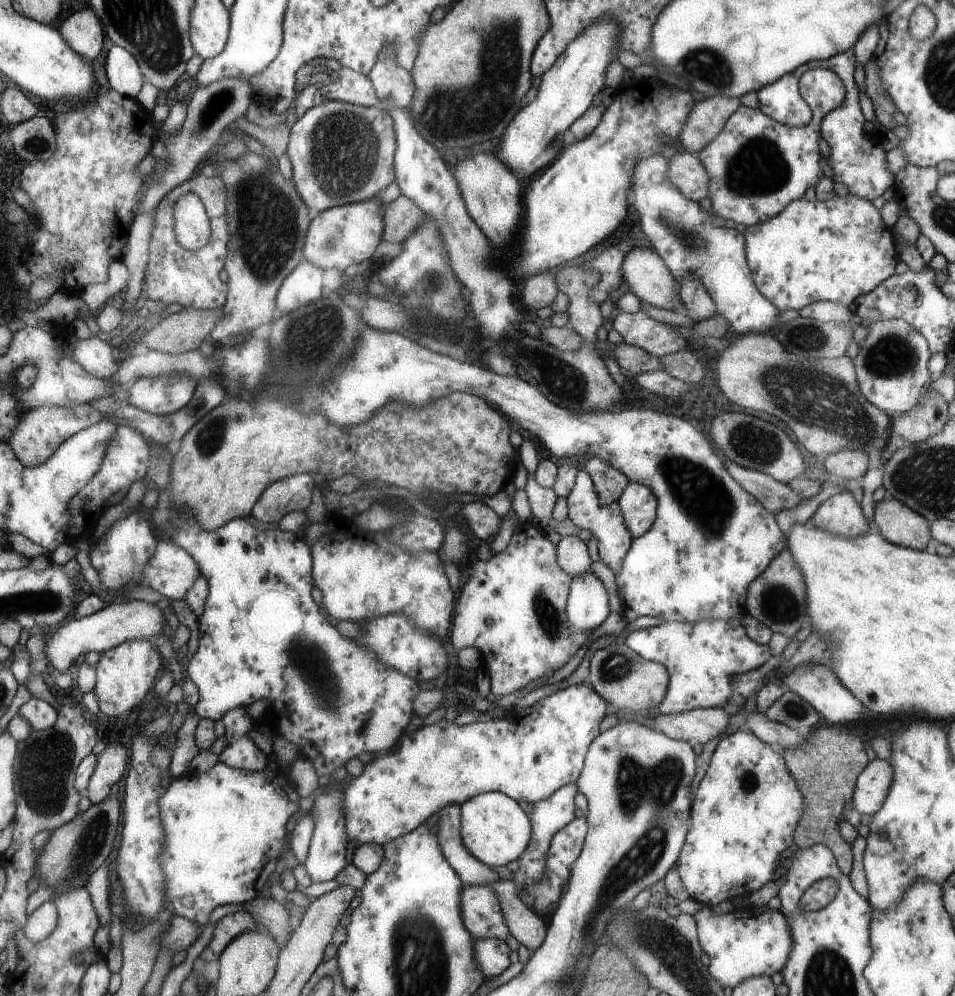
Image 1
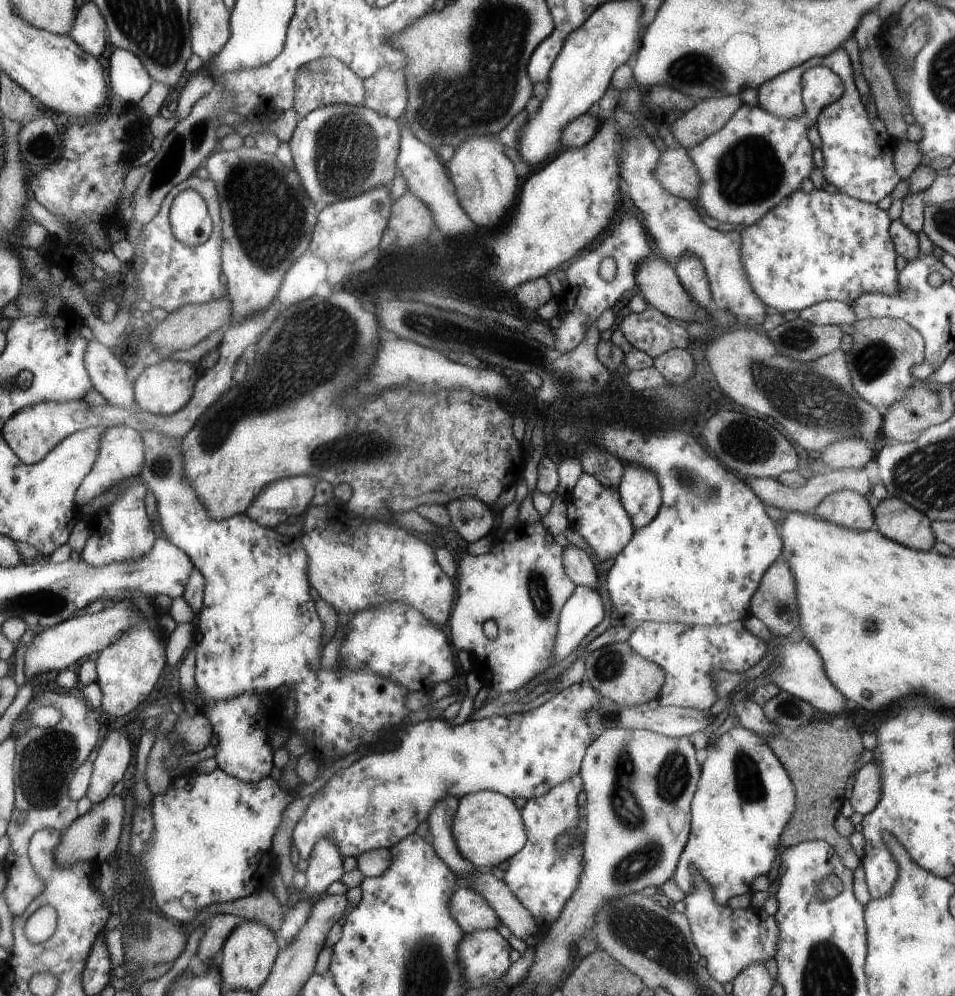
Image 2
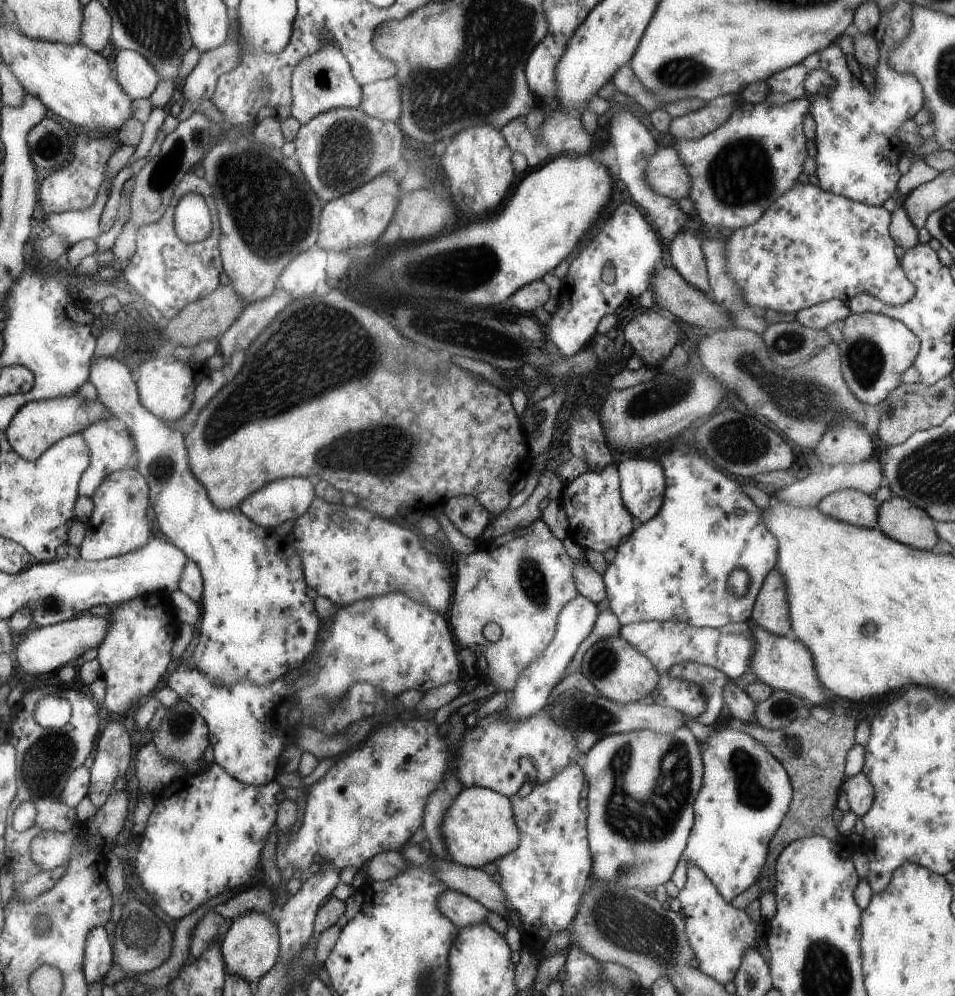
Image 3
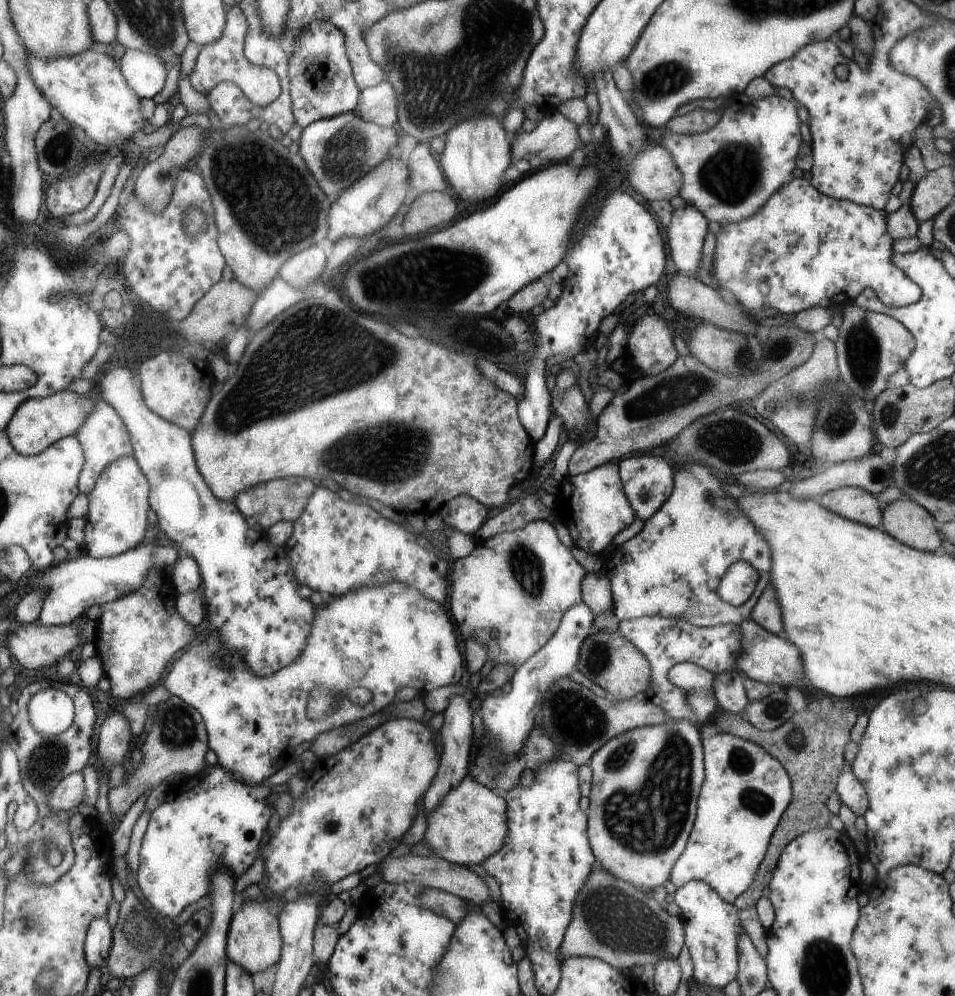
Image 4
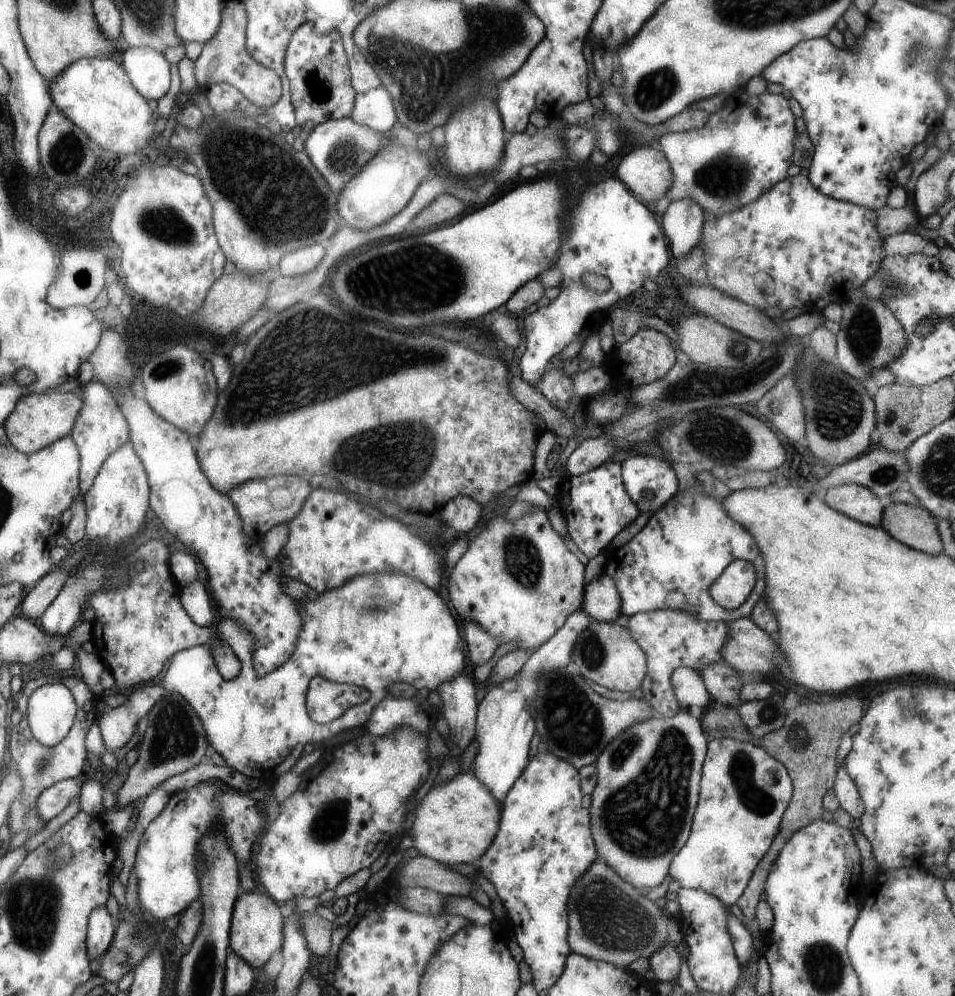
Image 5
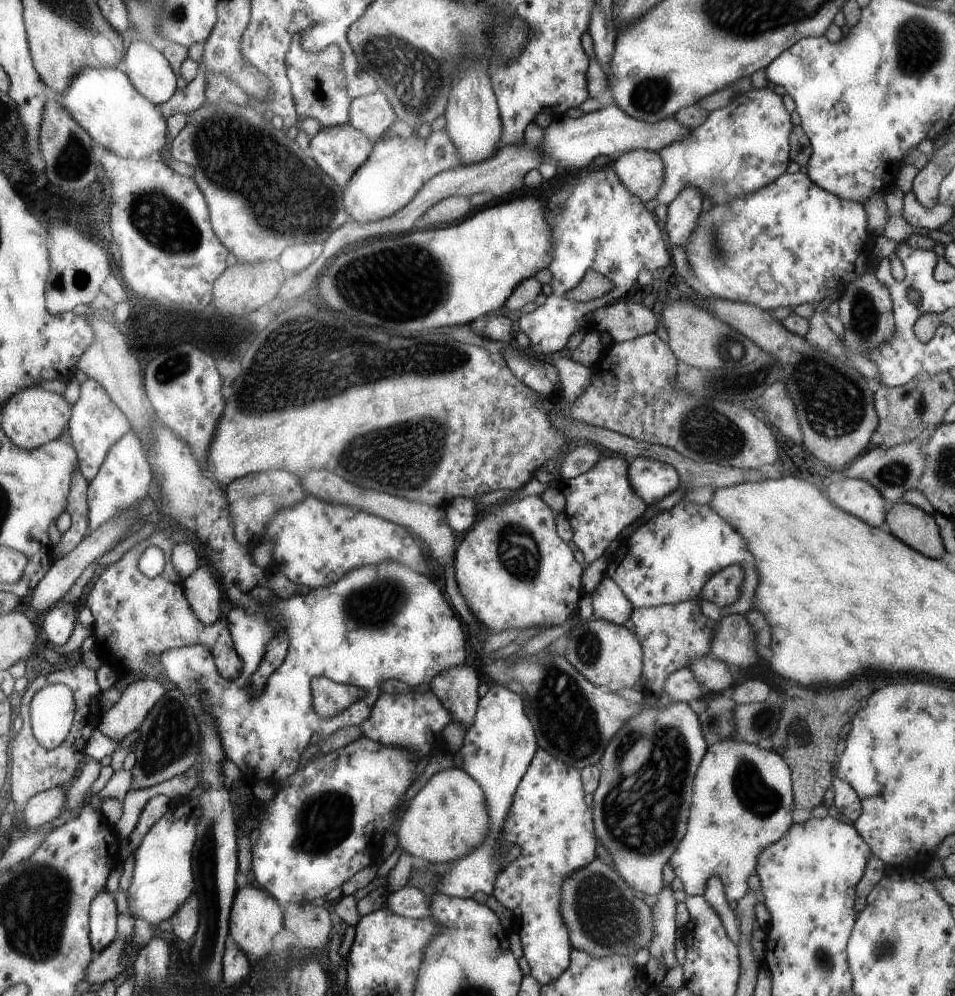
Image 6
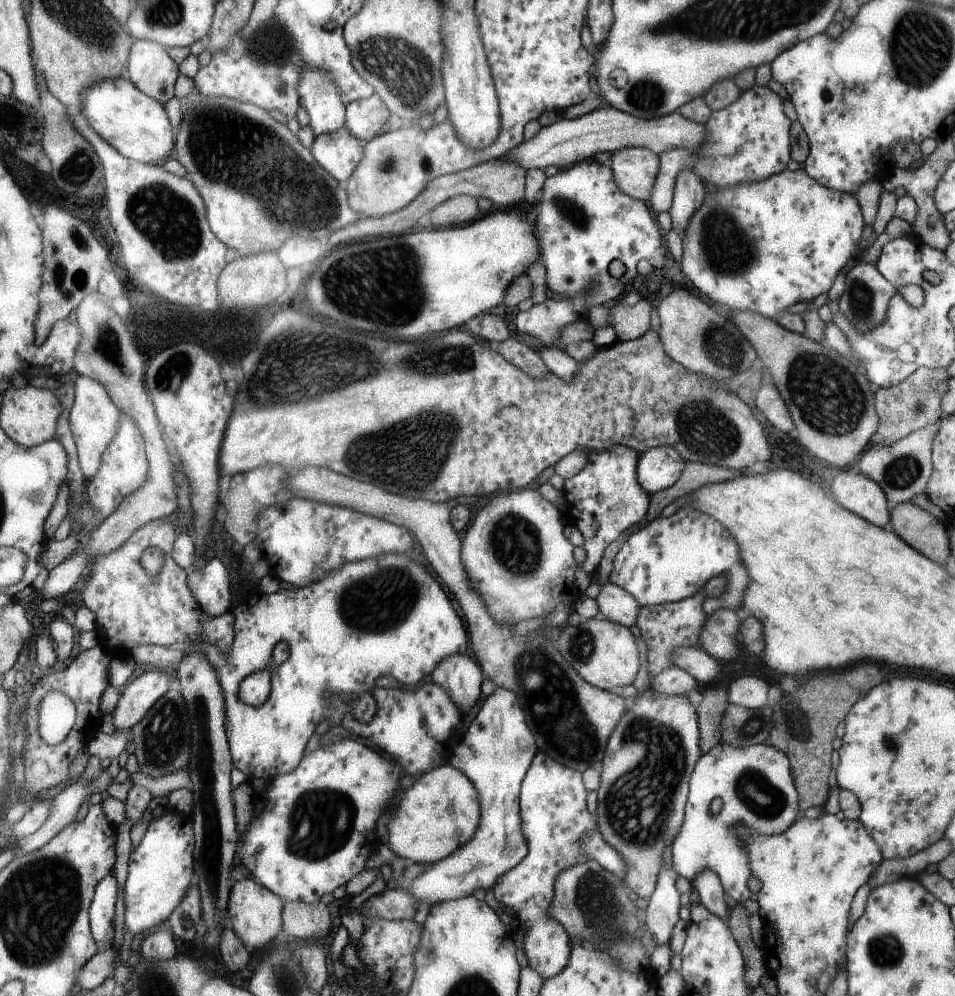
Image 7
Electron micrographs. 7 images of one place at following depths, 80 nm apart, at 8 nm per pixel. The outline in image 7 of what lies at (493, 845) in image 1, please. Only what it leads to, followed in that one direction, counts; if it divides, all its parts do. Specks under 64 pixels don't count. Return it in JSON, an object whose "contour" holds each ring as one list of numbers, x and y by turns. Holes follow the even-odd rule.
{"contour":[[447,762,439,767,425,772,413,784,405,789,403,798,391,808,391,814,382,822,382,834,388,848,401,858,413,860,415,863,434,863,448,857,461,845,472,840,480,824,479,794,473,782,460,770,453,768]]}

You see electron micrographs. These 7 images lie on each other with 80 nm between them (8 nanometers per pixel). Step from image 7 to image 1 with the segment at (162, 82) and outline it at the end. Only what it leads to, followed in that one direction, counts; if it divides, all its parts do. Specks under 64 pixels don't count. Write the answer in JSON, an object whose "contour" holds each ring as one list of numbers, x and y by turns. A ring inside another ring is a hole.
{"contour":[[114,45,108,52,104,83,129,98,137,98,146,80,138,60,119,45]]}

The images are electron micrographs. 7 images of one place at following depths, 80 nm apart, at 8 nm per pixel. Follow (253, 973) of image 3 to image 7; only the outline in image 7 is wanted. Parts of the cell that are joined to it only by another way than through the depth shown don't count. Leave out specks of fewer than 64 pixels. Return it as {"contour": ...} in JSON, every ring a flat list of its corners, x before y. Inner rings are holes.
{"contour":[[253,877,246,878,233,884,227,916,239,939,253,949,261,949,273,941,284,928,284,903,278,894,258,883]]}

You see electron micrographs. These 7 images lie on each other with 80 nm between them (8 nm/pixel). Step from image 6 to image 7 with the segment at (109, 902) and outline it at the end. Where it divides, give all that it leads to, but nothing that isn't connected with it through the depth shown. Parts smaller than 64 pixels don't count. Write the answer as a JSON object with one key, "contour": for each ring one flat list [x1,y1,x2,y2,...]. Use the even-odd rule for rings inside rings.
{"contour":[[108,874,97,885,96,896,90,908,92,931,97,942,111,942,115,934,115,906,117,906,117,878]]}

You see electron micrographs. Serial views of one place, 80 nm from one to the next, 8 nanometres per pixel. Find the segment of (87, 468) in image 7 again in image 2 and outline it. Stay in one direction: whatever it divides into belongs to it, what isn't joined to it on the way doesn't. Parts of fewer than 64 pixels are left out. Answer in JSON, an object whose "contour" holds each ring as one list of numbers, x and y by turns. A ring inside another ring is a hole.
{"contour":[[117,425,105,428,101,437,100,449,93,470,85,477,76,492,79,508,93,502,97,496,105,494,111,488,125,482,131,476,142,474,145,466,146,452,144,436,141,431,129,425]]}

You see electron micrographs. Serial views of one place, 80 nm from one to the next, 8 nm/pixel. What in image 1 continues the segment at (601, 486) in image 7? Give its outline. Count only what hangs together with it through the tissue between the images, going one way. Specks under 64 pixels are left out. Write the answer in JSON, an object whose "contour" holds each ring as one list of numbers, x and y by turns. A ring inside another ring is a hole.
{"contour":[[583,469,576,474,573,488,566,496,567,518,580,529,582,535,590,534,597,540,598,560,615,574,622,568,625,556,632,542,632,535,626,529,620,513,618,501,605,505,600,502,592,478]]}

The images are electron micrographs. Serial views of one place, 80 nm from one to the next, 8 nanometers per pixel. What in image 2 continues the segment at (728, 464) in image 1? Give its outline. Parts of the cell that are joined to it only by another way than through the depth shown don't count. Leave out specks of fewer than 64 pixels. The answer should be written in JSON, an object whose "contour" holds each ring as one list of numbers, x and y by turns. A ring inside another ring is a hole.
{"contour":[[835,469,826,473,820,473,806,480,806,483,801,488,792,488,777,482,771,477,740,477,747,486,752,490,753,494,757,495,762,503,767,507,775,507,784,511,797,511,798,513,811,512,816,508,826,494,833,491,848,490,864,495,868,490,871,490,871,484,861,469]]}

